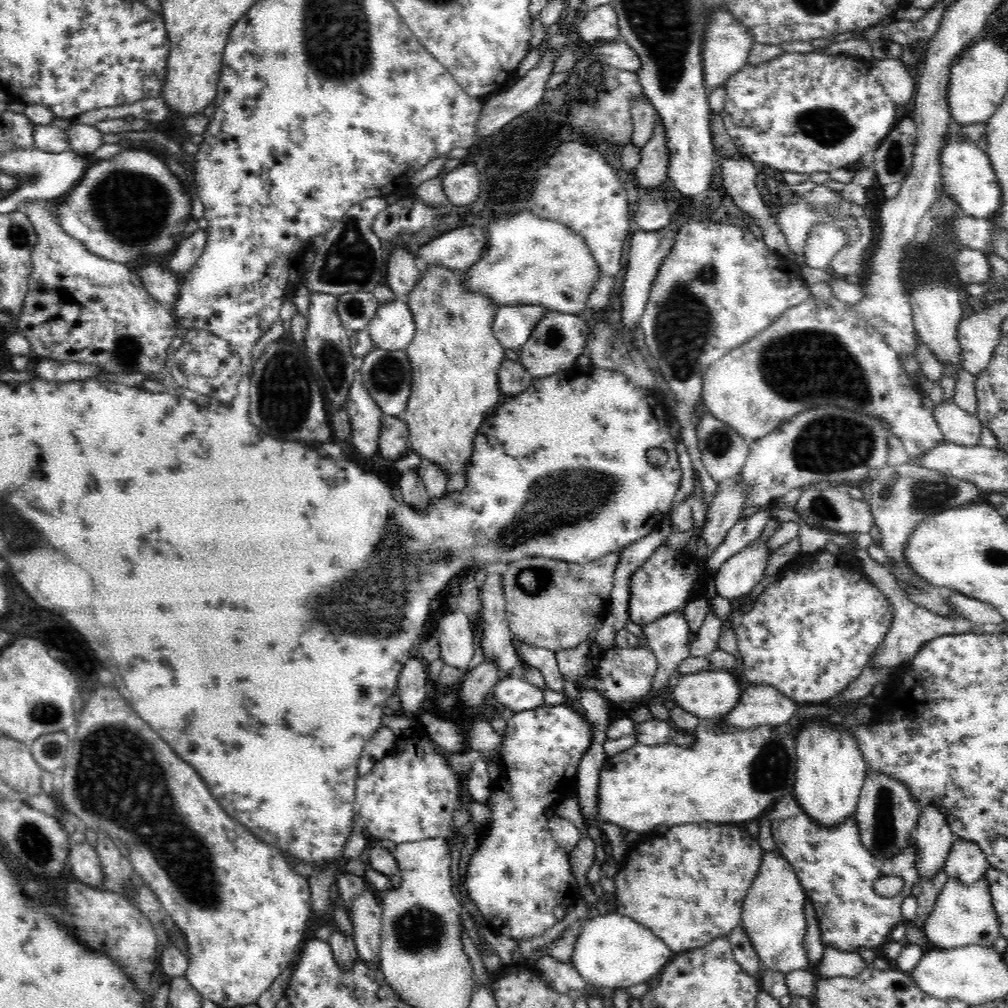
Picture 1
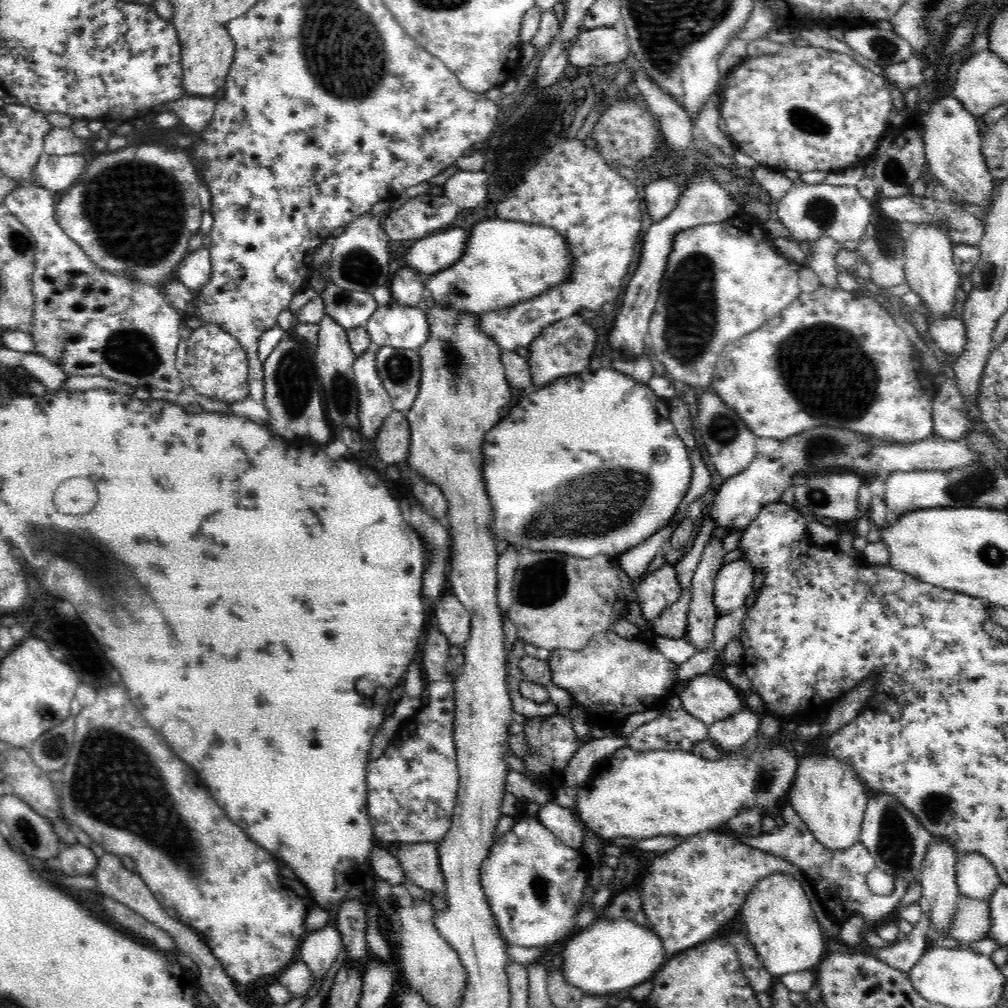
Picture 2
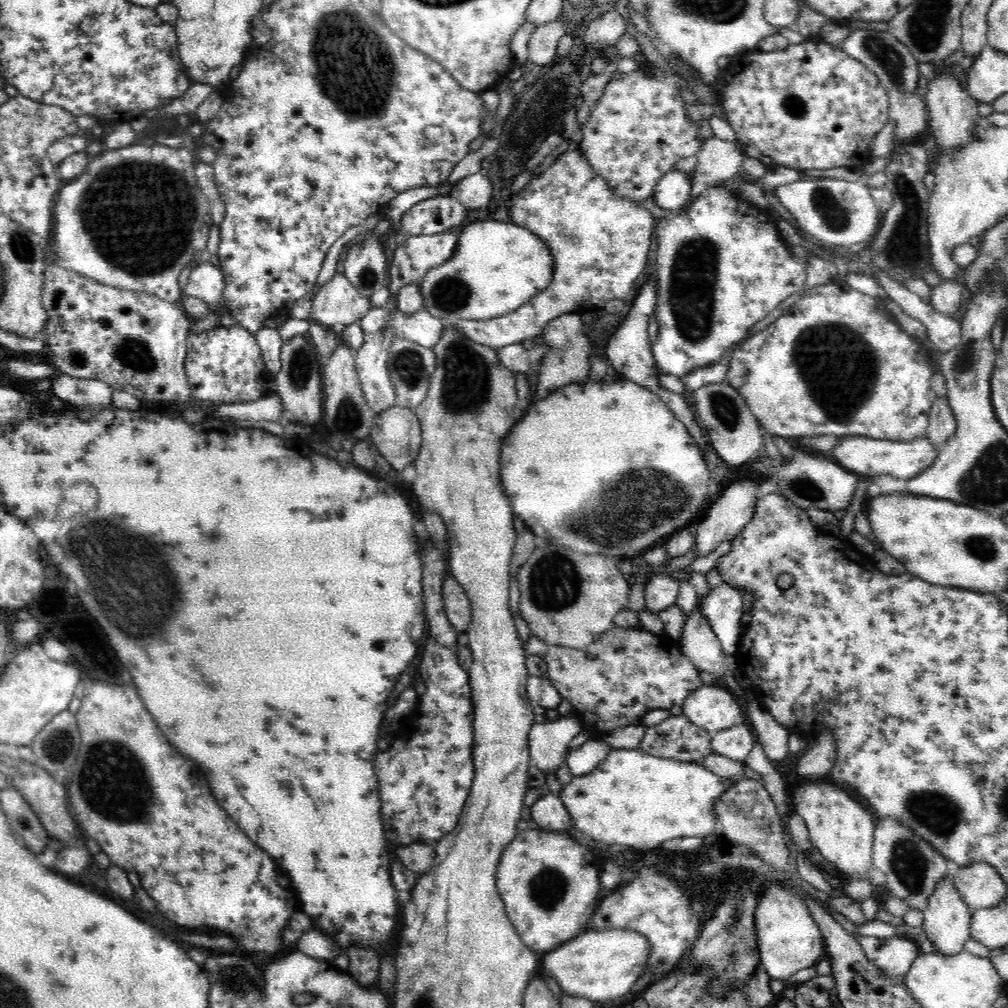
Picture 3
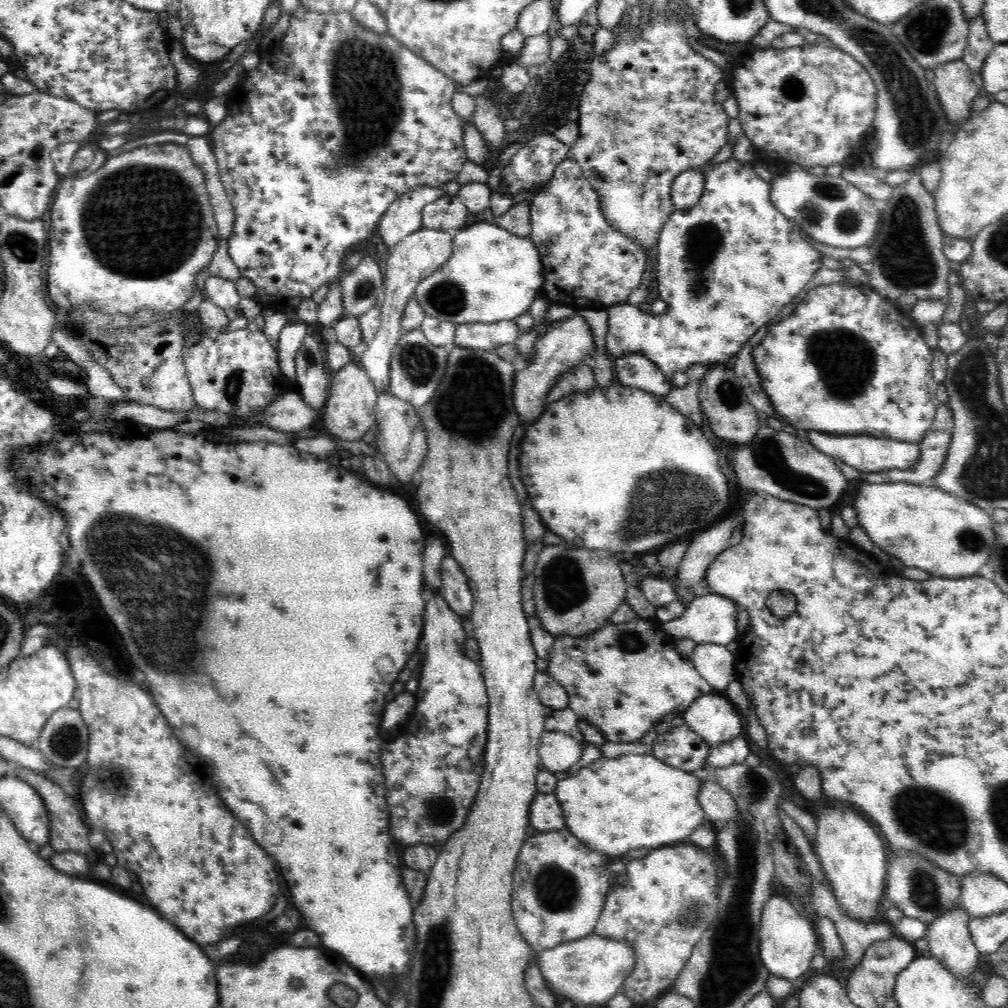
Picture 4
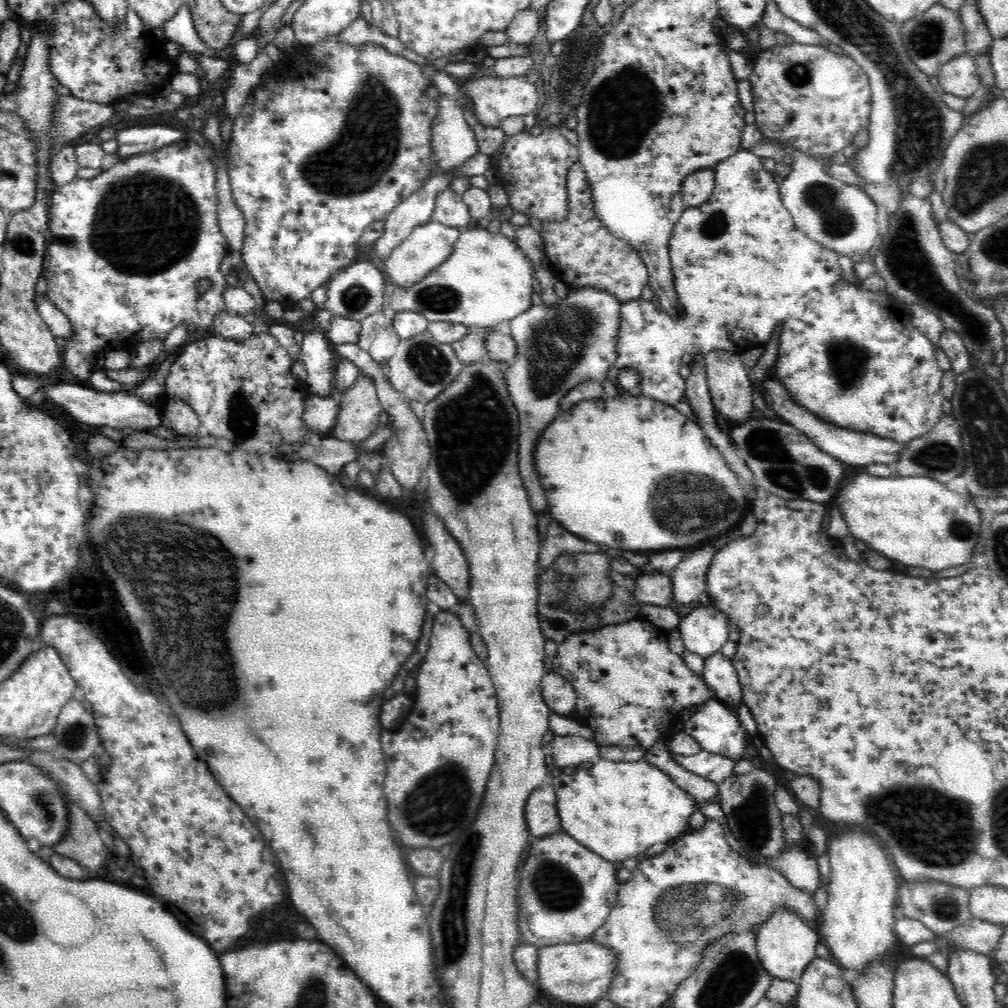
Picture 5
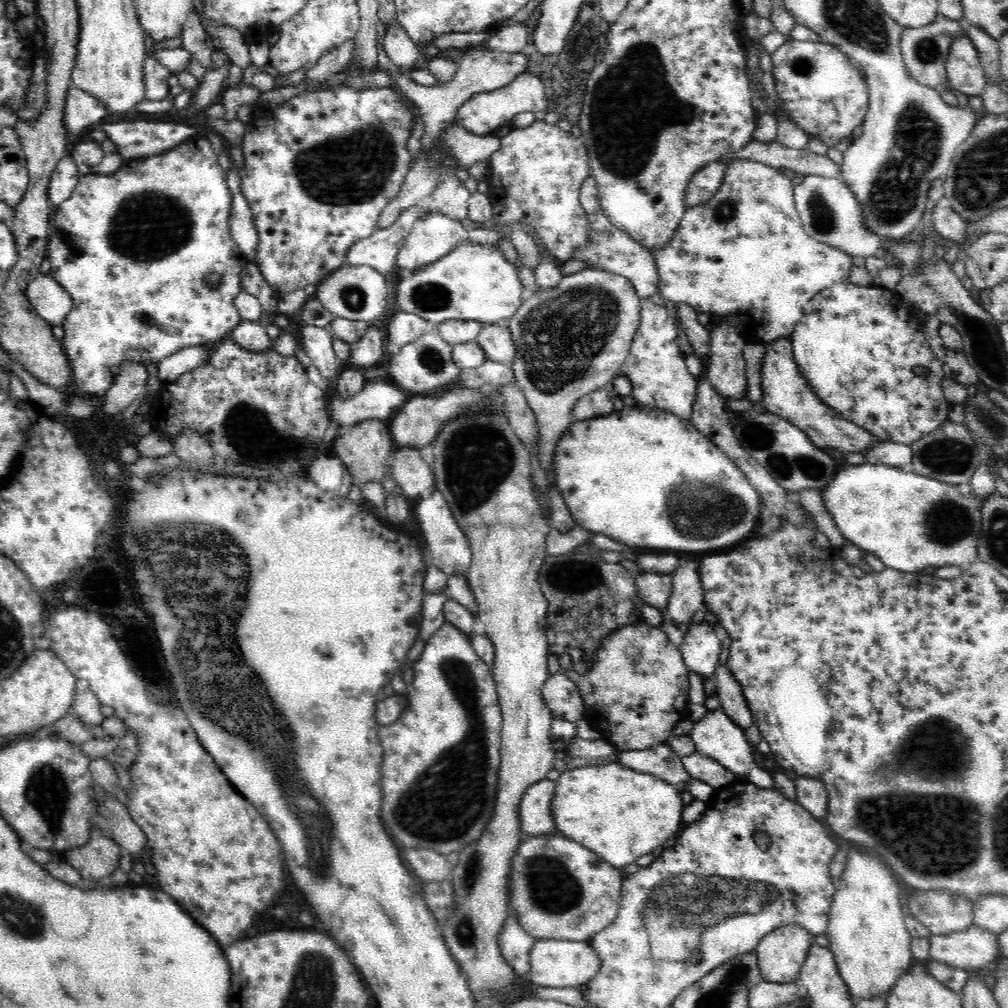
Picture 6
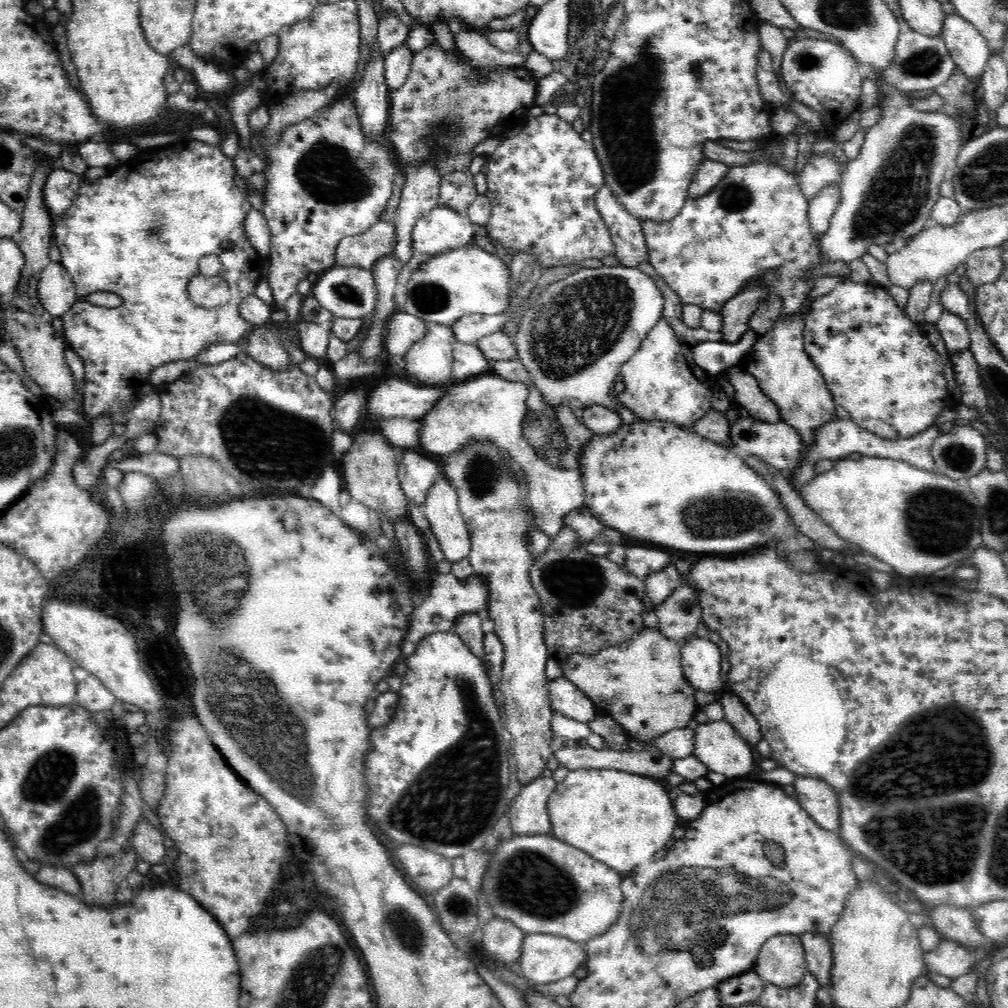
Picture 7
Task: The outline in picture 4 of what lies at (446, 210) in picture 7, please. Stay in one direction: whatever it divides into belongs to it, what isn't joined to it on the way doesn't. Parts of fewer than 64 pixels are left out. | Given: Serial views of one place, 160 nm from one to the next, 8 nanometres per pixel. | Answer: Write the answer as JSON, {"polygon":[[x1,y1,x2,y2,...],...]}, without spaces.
{"polygon":[[422,227,403,238,393,249,390,250,386,260,386,273,383,280,385,291,384,304,381,306,380,328,375,332,372,342,367,344,365,354,360,358,360,367,368,373,376,392,389,392,390,363,394,347,404,333,401,320,405,306,415,296,415,288,421,280,428,278,440,265,452,256,454,232,434,230]]}

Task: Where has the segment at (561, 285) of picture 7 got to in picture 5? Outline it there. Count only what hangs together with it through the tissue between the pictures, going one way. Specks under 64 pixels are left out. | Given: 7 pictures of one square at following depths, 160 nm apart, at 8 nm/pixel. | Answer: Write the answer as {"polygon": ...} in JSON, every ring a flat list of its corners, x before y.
{"polygon":[[572,287,566,297,555,305,531,304,528,310,507,325,517,348,517,356,504,375,509,395,519,414,518,469,536,514,548,509,548,499,534,462,536,442,556,418,560,411,559,403,570,389,584,381,603,382,608,370,615,366,622,304,623,301,616,295,604,289]]}

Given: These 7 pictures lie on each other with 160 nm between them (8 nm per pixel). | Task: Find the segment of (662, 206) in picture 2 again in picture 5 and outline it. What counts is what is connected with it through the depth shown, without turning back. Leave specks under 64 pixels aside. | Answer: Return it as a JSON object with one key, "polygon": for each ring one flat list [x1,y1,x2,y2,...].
{"polygon":[[714,167,696,170,684,179,681,186,683,203,686,207,704,204,712,196,715,184]]}

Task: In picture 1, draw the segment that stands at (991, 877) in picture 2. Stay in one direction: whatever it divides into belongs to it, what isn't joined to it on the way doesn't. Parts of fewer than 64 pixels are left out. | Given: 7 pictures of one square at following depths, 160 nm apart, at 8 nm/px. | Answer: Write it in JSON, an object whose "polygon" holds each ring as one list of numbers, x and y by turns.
{"polygon":[[955,839,944,870,949,877,972,886,974,882,986,877,989,866,987,856,975,842]]}

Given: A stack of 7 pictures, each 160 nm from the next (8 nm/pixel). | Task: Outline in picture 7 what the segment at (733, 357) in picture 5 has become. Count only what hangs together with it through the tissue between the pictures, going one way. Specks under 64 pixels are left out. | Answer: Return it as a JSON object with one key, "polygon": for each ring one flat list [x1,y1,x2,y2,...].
{"polygon":[[754,285,727,300,720,310,724,319,724,326,720,330,724,338,721,341,735,343,740,340,740,337,749,330,748,321,753,312,767,296,768,289,764,285]]}

